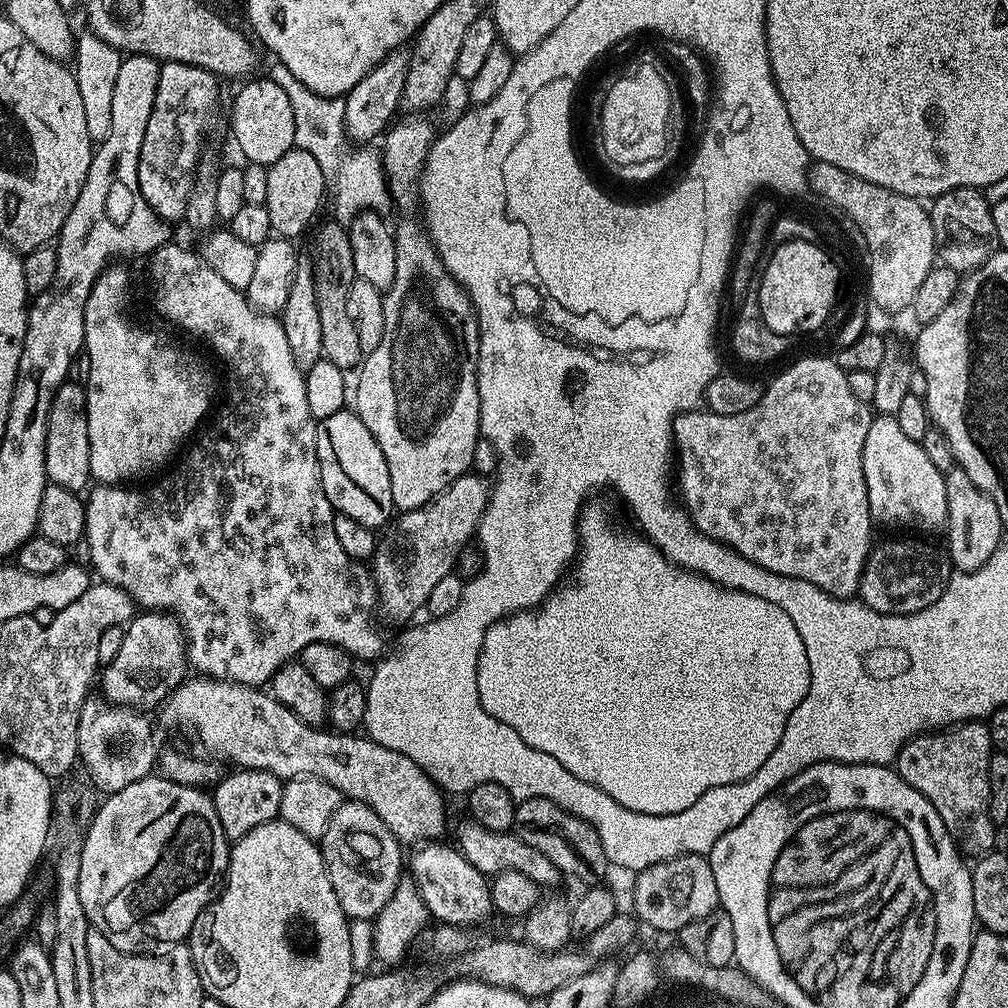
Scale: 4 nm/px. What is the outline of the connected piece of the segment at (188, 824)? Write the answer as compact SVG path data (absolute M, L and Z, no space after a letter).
M153 774L138 782L130 782L126 790L105 795L99 801L96 812L92 816L92 825L88 828L88 833L84 835L82 870L78 874L78 898L82 898L82 907L86 910L89 925L97 932L105 932L111 944L123 952L139 949L138 946L143 940L161 940L164 946L187 941L191 937L192 927L198 914L202 914L202 910L212 903L214 889L223 881L228 871L229 851L230 841L228 835L222 830L222 822L218 822L218 814L212 805L211 795L199 787L179 784L163 774Z

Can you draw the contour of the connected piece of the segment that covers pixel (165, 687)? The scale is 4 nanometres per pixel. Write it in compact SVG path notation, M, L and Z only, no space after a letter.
M144 610L128 621L124 628L122 646L114 657L114 662L103 665L102 696L112 706L137 710L155 709L164 703L164 699L178 685L184 683L189 672L184 630L180 627L179 620L171 612Z

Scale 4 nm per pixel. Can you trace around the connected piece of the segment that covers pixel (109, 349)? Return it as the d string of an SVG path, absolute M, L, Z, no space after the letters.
M116 267L105 268L90 290L84 315L82 352L90 362L90 374L86 381L90 474L97 485L124 486L162 467L176 451L179 453L193 439L194 433L205 423L204 415L212 404L212 392L200 377L199 370L162 333L151 332L127 316L128 272Z

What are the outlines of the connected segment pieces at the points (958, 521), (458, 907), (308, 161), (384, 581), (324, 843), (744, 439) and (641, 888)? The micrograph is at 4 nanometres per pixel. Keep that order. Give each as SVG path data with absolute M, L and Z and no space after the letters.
M958 466L944 473L944 481L948 503L948 556L956 572L973 572L986 566L986 558L1000 548L1005 539L1006 525L998 514L998 506L994 506L994 502L990 502L990 498L982 494L982 490L978 490L978 486L974 486Z
M429 842L413 851L416 853L412 856L410 879L420 891L420 896L428 907L428 915L433 921L468 928L480 923L488 915L493 915L490 880L483 872L470 866L459 847L444 843Z
M293 146L289 152L282 154L282 158L278 158L278 162L267 165L267 170L266 202L263 206L270 214L273 233L280 238L297 238L304 231L307 233L313 227L312 219L320 212L324 190L326 194L326 181L322 166L318 166L318 158Z
M472 475L459 476L445 492L437 494L423 508L401 511L383 533L385 536L379 537L376 552L370 559L370 571L372 581L376 583L381 617L384 615L400 624L419 608L421 611L427 605L434 585L455 569L452 567L456 564L456 555L467 546L471 536L473 539L477 535L480 519L488 505L490 484L482 477Z
M348 800L341 803L340 809L330 818L326 834L318 843L334 894L338 894L338 906L342 906L345 916L349 920L375 921L382 906L394 898L394 890L402 879L400 841L386 830L382 818L378 818L370 806Z
M808 356L805 360L796 360L781 376L776 376L761 391L760 401L750 410L742 414L714 414L707 410L684 412L672 421L672 443L674 445L674 484L680 487L682 507L692 517L692 524L702 535L717 540L719 544L727 544L739 556L770 570L779 576L798 578L802 582L810 582L826 594L837 596L840 600L855 597L860 590L860 579L864 573L864 563L868 553L872 551L874 537L872 528L874 521L870 514L868 495L866 494L866 478L862 470L862 446L866 442L866 430L870 430L870 422L874 418L871 407L858 398L850 390L848 373L836 365L835 359L824 356Z
M685 854L663 860L635 873L634 880L631 911L643 927L645 924L656 932L678 934L682 926L698 922L698 918L706 918L706 914L720 908L714 870L710 870L710 862L704 854Z

